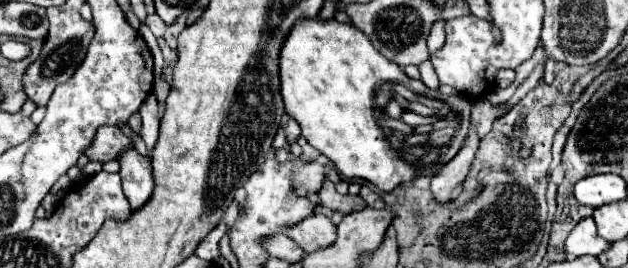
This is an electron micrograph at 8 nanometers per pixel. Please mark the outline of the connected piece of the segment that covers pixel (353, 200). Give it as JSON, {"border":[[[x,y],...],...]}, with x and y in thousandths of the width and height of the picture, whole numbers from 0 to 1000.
{"border":[[[525,668],[516,675],[513,705],[510,705],[510,743],[513,743],[513,765],[529,780],[529,787],[538,787],[545,802],[551,795],[564,795],[570,780],[580,780],[583,757],[576,750],[573,728],[541,728],[535,705],[532,705],[532,683]]]}

